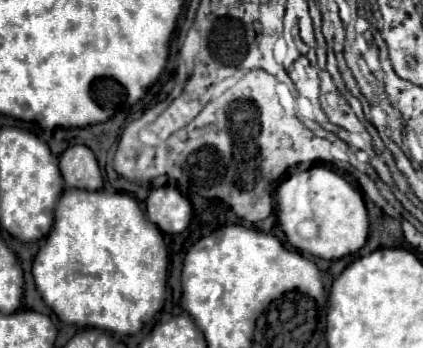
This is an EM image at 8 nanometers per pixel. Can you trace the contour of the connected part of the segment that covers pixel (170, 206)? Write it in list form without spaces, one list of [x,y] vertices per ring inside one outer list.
[[[174,187],[152,189],[146,199],[146,215],[162,233],[182,233],[192,217],[192,205]]]

